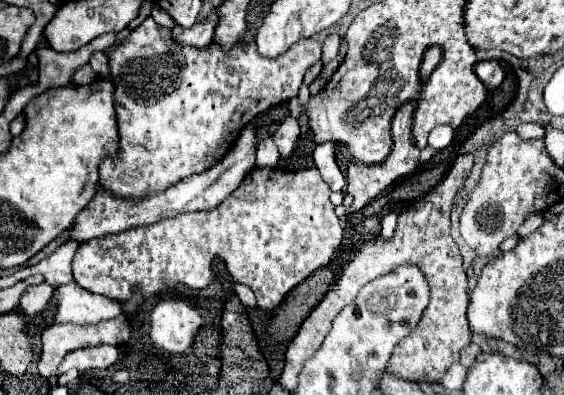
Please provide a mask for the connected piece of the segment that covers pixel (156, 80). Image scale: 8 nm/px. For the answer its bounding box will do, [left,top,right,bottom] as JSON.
[99,17,321,199]

